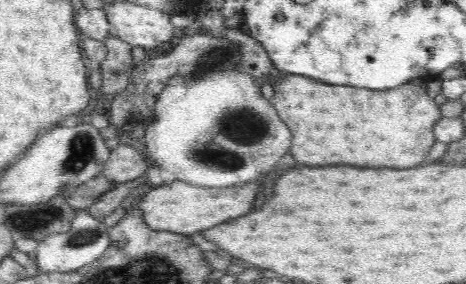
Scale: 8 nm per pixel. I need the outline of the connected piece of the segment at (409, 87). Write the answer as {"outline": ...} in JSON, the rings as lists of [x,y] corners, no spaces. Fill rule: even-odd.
{"outline":[[[288,74],[280,84],[274,84],[274,106],[280,118],[292,130],[292,154],[304,166],[350,164],[368,168],[412,168],[428,159],[428,152],[436,142],[433,126],[442,116],[434,103],[432,87],[419,82],[404,83],[386,92],[372,92],[366,88],[322,84],[304,76]]]}

